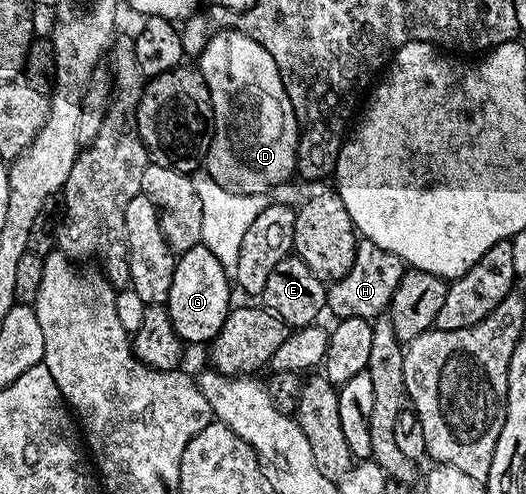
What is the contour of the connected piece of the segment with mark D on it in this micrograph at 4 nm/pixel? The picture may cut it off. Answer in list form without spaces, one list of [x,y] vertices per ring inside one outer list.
[[[224,30],[216,36],[212,35],[208,39],[203,48],[203,52],[197,57],[197,67],[201,75],[205,78],[207,88],[211,91],[211,119],[213,121],[213,131],[211,134],[211,149],[207,152],[205,161],[206,175],[212,176],[221,186],[232,189],[237,192],[245,192],[248,194],[267,194],[270,188],[275,188],[278,184],[283,184],[292,175],[296,175],[297,169],[297,150],[299,149],[299,133],[301,131],[301,121],[295,115],[295,108],[291,105],[289,94],[285,90],[285,86],[281,82],[281,74],[277,70],[277,62],[273,62],[273,54],[269,54],[269,50],[265,50],[265,46],[261,46],[247,37],[244,33],[234,30]]]

